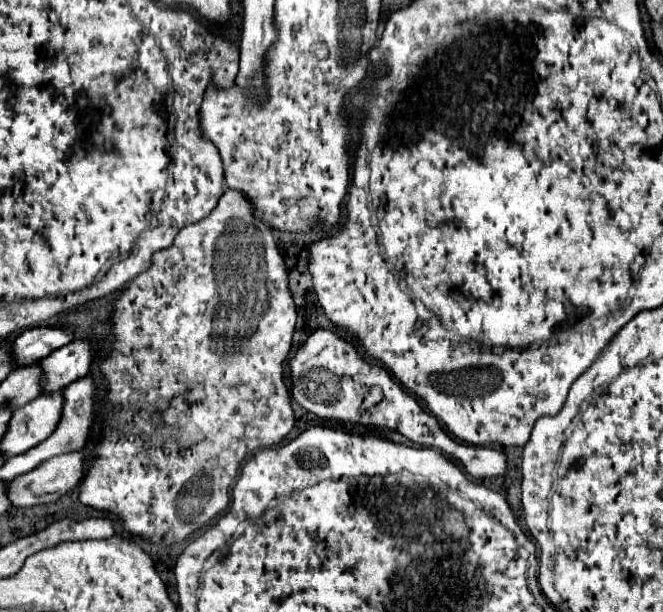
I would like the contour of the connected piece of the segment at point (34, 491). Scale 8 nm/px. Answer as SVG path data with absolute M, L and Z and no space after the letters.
M71 452L67 456L55 456L47 462L43 462L39 468L35 468L35 472L17 476L15 480L7 482L5 490L7 490L7 498L13 508L31 508L31 506L55 502L57 498L67 494L71 488L75 488L79 484L81 476L83 476L83 454Z

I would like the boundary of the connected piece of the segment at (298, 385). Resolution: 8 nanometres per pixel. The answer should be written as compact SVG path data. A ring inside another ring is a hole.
M315 330L309 340L297 350L295 358L289 362L291 366L291 382L293 382L293 398L307 410L327 420L341 420L361 426L387 426L411 442L437 448L451 460L459 460L467 474L473 478L497 478L507 472L507 456L489 446L473 446L465 442L457 442L451 438L435 416L427 414L415 396L405 392L379 364L367 362L345 336L331 330Z

